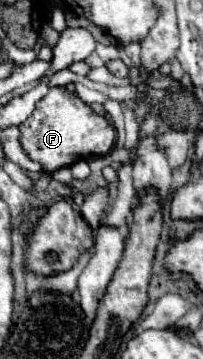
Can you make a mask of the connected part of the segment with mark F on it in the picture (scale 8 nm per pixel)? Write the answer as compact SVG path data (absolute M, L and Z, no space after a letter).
M49 88L47 96L37 104L19 130L25 154L29 154L31 160L41 162L48 174L77 161L78 158L71 155L73 152L79 152L79 158L89 158L93 154L105 156L115 146L115 128L103 116L95 114L77 94L71 94L65 88Z

